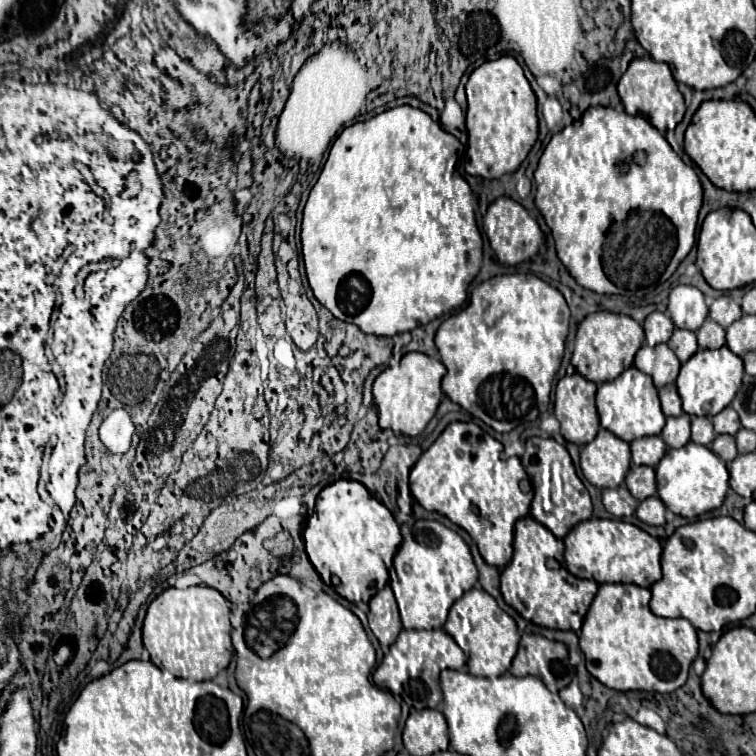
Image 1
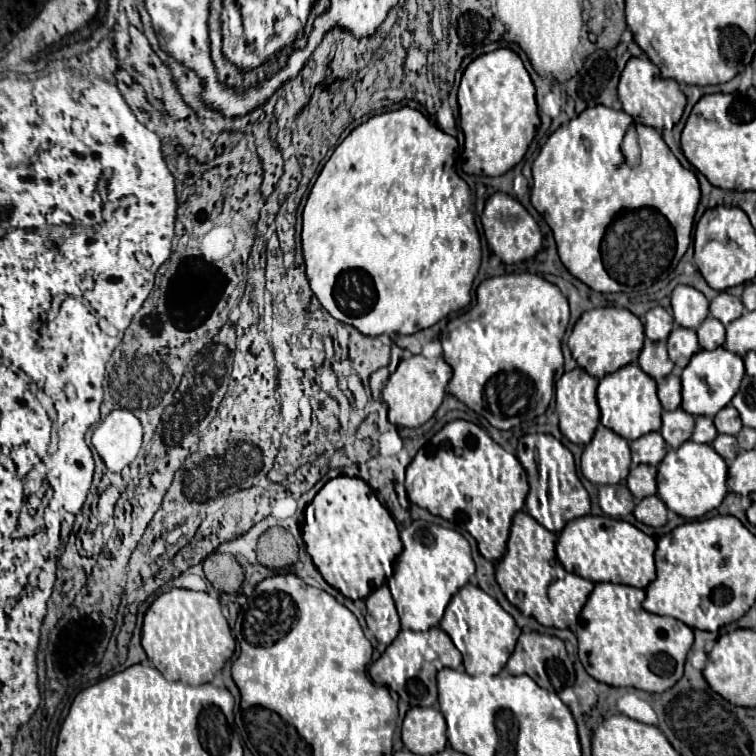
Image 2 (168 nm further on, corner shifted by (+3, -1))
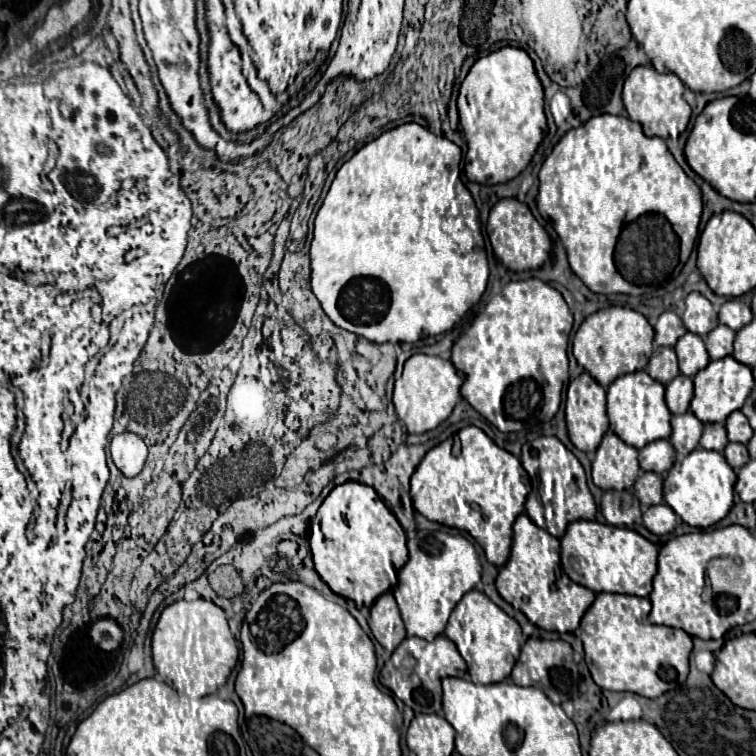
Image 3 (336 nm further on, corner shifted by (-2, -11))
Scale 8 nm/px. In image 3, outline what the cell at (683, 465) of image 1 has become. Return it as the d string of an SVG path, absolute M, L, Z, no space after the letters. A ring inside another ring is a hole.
M696 448L682 462L674 462L664 478L664 500L666 504L690 526L708 528L720 522L734 504L736 472L730 468L720 452Z

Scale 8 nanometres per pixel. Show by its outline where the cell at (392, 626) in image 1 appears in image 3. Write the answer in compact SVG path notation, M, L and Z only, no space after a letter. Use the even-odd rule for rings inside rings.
M388 590L384 596L380 596L374 606L370 607L368 624L374 638L388 650L392 652L404 638L404 622L400 618L400 610L396 606L396 600L392 592Z

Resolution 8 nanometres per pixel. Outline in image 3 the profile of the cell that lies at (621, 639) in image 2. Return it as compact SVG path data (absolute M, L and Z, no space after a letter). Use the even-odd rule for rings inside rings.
M600 592L582 616L578 636L584 644L590 674L600 688L658 698L686 680L692 638L684 630L650 624L648 612L648 598Z

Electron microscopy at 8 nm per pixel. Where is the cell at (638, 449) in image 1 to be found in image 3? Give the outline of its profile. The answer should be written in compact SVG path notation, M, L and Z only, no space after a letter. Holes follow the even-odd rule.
M654 440L640 450L640 468L656 474L666 474L674 464L674 454L676 450L672 448L670 440Z

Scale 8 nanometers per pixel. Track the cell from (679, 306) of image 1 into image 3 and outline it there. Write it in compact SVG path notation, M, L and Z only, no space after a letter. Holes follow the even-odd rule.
M692 292L686 298L686 310L684 310L684 326L700 336L706 336L708 332L712 332L718 326L718 314L712 308L712 304L700 294L700 292Z

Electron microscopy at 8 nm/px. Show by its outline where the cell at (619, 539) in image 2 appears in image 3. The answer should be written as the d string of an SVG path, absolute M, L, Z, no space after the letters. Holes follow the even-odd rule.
M576 520L560 538L562 568L576 582L592 592L618 592L632 596L648 596L656 574L658 548L630 528L612 528L596 520Z

